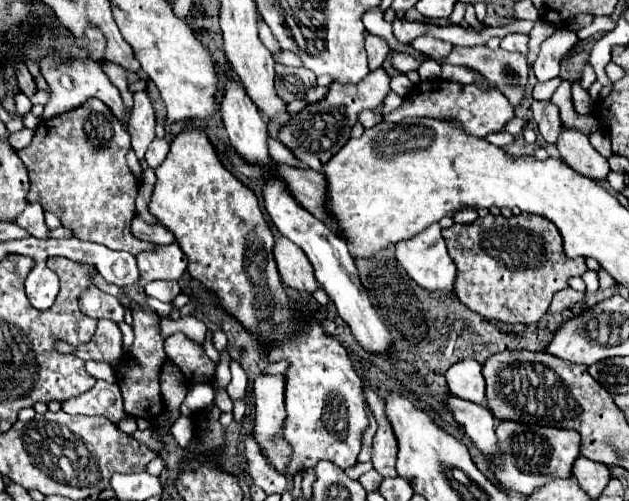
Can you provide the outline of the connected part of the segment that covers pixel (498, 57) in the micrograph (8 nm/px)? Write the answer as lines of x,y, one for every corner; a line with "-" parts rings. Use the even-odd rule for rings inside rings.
455,46
445,62
455,66
469,66
479,70
495,88
511,102
511,106
521,104
525,96
525,86
529,80
529,64
525,56
499,50
489,50
487,46

